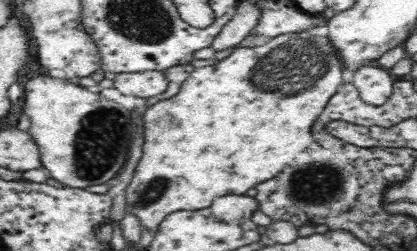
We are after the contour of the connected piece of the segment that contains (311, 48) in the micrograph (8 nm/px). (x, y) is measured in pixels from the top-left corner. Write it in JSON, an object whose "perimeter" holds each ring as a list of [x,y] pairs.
{"perimeter":[[[315,29],[284,33],[274,38],[261,41],[256,46],[238,46],[220,61],[208,66],[202,66],[190,72],[188,77],[182,82],[179,92],[167,100],[158,101],[148,108],[143,114],[145,126],[143,153],[139,163],[135,167],[133,179],[127,188],[126,211],[132,211],[140,217],[142,228],[147,226],[153,232],[157,224],[171,212],[179,210],[200,210],[210,206],[210,202],[218,196],[227,194],[243,195],[249,188],[255,187],[268,179],[274,178],[291,160],[296,158],[296,154],[304,152],[312,144],[312,127],[320,114],[324,112],[326,104],[339,91],[348,80],[346,63],[333,42],[322,31]]]}

